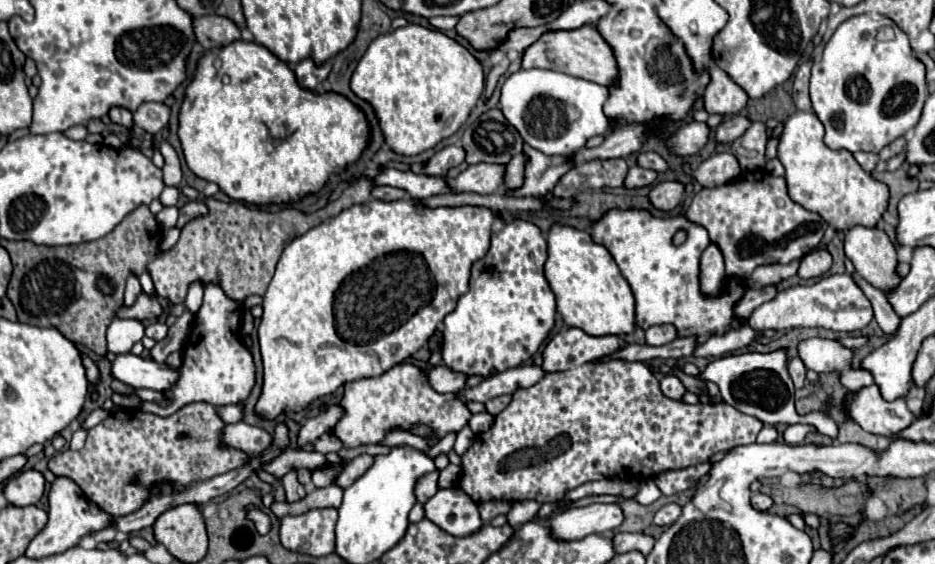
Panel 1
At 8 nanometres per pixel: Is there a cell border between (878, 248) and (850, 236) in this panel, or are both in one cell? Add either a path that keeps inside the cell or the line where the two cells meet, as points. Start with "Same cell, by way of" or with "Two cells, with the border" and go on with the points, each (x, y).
Same cell, by way of (870, 244)

